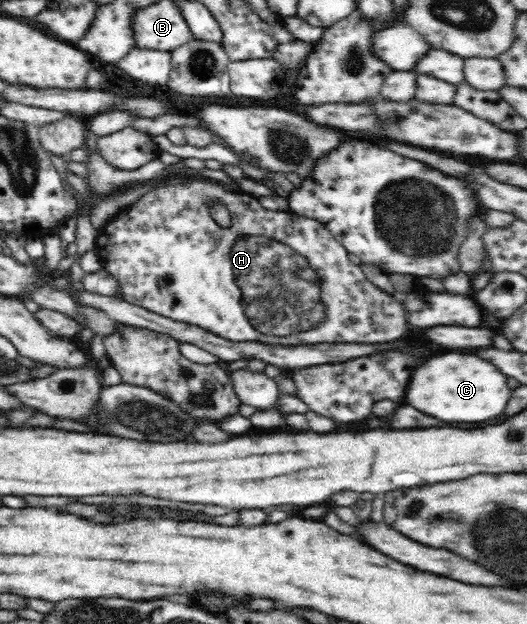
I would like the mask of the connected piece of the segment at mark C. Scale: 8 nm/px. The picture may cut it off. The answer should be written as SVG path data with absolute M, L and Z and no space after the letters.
M442 354L414 370L406 400L416 410L444 422L484 422L504 412L510 392L506 376L494 364L468 354Z

